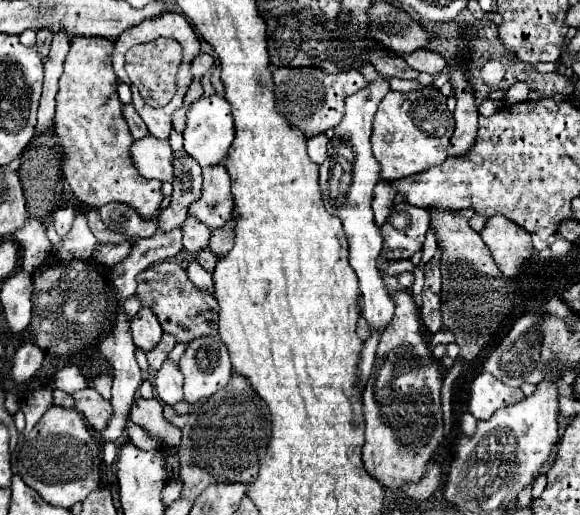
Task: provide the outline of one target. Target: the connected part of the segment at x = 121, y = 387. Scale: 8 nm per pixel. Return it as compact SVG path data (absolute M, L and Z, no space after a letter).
M122 302L120 308L118 308L118 322L116 322L114 332L112 332L106 340L102 340L102 344L100 344L100 354L114 366L114 386L112 386L112 398L110 398L110 402L112 402L112 408L114 408L114 412L116 412L116 414L112 416L110 424L106 426L106 430L100 432L100 438L102 438L104 442L108 442L108 440L120 440L120 438L124 436L124 426L126 426L126 422L128 422L130 406L132 406L134 396L136 396L136 392L138 392L138 388L140 388L140 384L142 384L142 370L140 370L138 364L136 364L134 350L136 350L136 346L134 346L134 342L132 342L130 316L124 312L124 302Z

